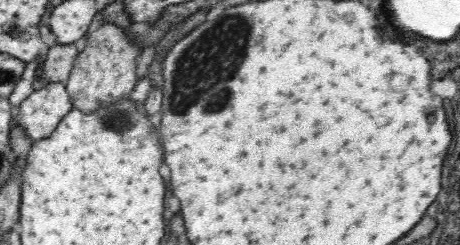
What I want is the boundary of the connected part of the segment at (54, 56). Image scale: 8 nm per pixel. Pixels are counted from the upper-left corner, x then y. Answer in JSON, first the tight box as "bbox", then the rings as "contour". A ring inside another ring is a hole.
{"bbox":[37,44,80,86],"contour":[[[80,44],[50,47],[42,63],[42,73],[37,77],[46,86],[50,83],[65,83],[73,69],[75,59],[79,53]]]}

